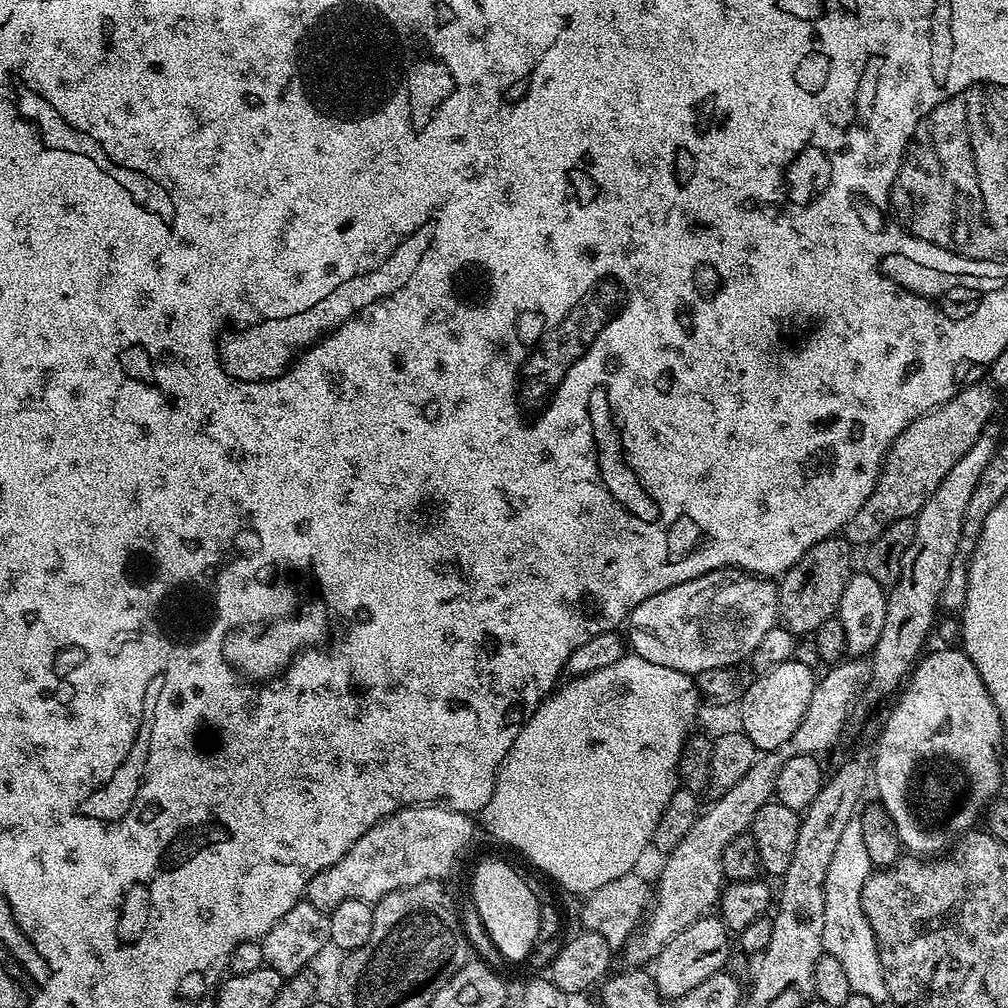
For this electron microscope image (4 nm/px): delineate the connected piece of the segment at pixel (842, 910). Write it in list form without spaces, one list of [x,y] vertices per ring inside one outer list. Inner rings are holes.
[[[853,818],[842,833],[836,851],[830,859],[824,882],[825,916],[822,926],[824,939],[823,951],[838,958],[846,969],[846,978],[857,996],[865,996],[880,1006],[888,1000],[888,987],[880,967],[880,954],[876,950],[876,935],[868,925],[867,918],[860,906],[864,883],[873,871],[873,864],[868,857],[866,842],[862,838],[862,826],[859,819]]]

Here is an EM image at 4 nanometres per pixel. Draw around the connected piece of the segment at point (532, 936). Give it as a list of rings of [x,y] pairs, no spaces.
[[[484,860],[472,872],[472,900],[492,944],[508,960],[524,960],[539,941],[541,901],[530,892],[526,879],[504,860]]]

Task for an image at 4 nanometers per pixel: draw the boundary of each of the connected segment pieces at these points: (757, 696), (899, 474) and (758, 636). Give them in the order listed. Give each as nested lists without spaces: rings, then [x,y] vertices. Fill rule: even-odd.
[[[793,658],[755,678],[757,680],[745,692],[743,689],[739,697],[740,723],[738,724],[761,753],[773,752],[791,738],[794,730],[798,730],[806,714],[806,706],[812,697],[814,672]]]
[[[988,382],[961,387],[946,403],[925,412],[904,429],[888,449],[876,478],[876,487],[842,529],[842,535],[849,544],[867,546],[882,534],[882,530],[886,530],[886,526],[915,517],[924,509],[924,503],[936,493],[942,478],[954,470],[954,462],[958,462],[958,458],[978,442],[982,430],[993,419],[995,391],[997,389]]]
[[[716,569],[712,572],[707,572],[706,575],[700,575],[690,582],[680,583],[678,586],[670,587],[666,591],[662,591],[657,596],[651,596],[645,602],[642,602],[636,608],[629,612],[629,617],[626,621],[626,629],[628,628],[628,636],[626,640],[629,649],[643,660],[654,662],[655,665],[666,666],[668,669],[676,669],[683,672],[684,675],[697,676],[702,672],[710,669],[720,669],[735,667],[736,663],[749,659],[754,649],[762,642],[762,638],[769,633],[769,630],[776,626],[779,617],[779,587],[775,581],[741,574],[733,569]]]

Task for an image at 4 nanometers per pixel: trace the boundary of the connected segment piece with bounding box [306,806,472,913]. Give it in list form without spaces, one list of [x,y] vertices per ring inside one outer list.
[[[405,806],[398,809],[370,830],[366,830],[366,834],[362,834],[362,838],[358,838],[358,842],[354,842],[354,846],[350,846],[350,850],[338,862],[310,878],[306,889],[307,903],[330,913],[347,900],[375,902],[391,892],[418,886],[418,882],[443,881],[444,875],[455,866],[460,851],[467,846],[468,839],[472,836],[472,824],[468,820],[471,819],[465,813],[447,806]]]

